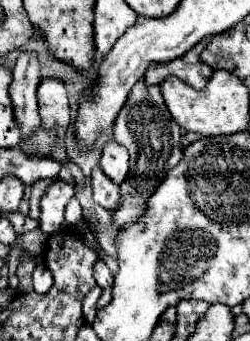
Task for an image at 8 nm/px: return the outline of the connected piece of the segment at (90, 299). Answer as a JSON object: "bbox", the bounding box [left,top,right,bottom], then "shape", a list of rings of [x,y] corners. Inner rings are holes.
{"bbox":[83,287,101,323],"shape":[[[93,287],[87,295],[85,295],[85,301],[83,301],[83,315],[85,315],[85,321],[91,323],[97,315],[97,299],[101,295],[101,287]]]}

